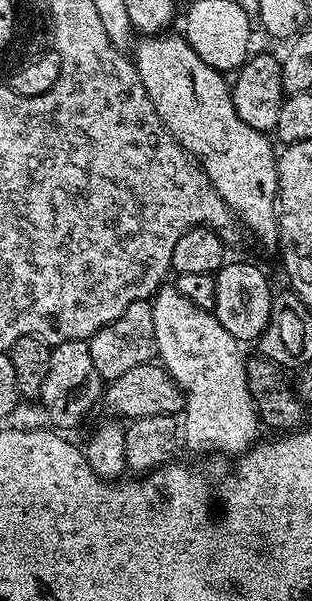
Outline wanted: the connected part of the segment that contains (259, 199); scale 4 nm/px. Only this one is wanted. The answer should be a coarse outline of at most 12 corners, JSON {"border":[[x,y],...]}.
{"border":[[181,33],[137,39],[160,120],[262,246],[278,244],[275,143]]}

